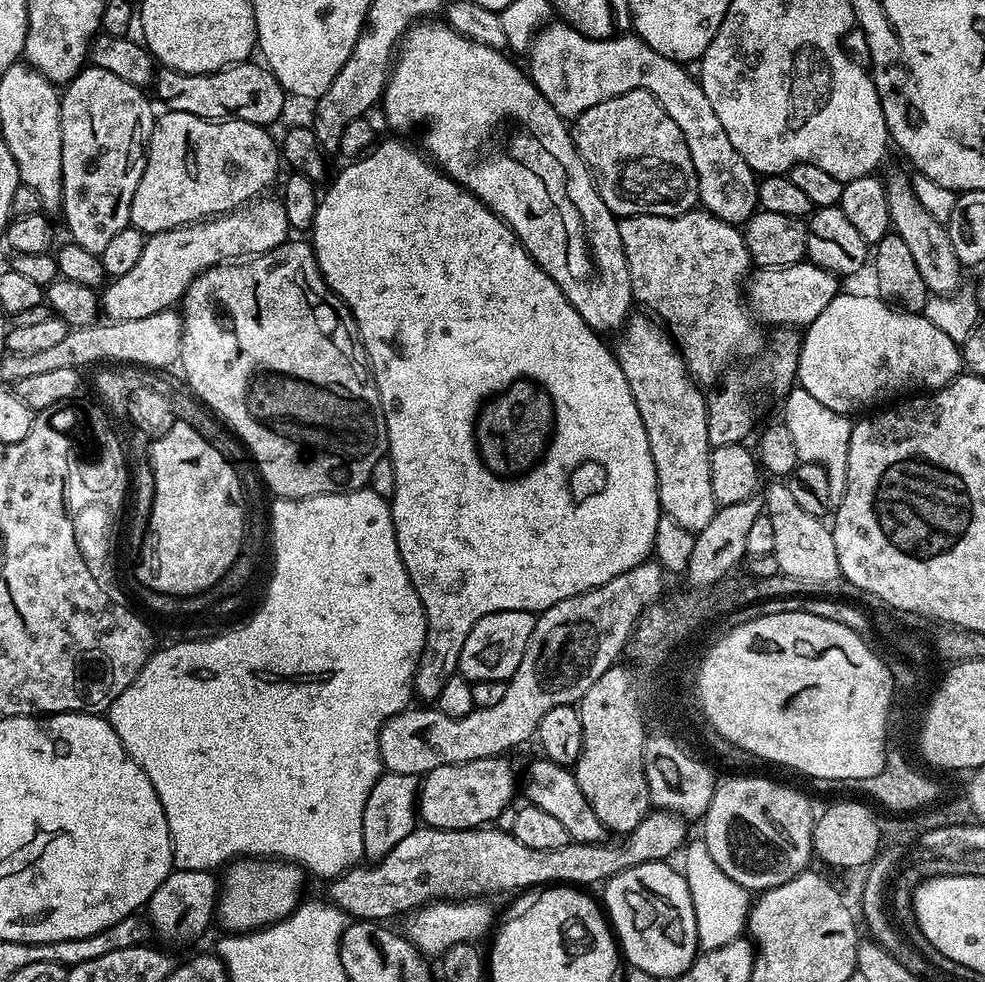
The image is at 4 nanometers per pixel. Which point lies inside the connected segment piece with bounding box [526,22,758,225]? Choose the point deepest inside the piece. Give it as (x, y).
(573, 72)

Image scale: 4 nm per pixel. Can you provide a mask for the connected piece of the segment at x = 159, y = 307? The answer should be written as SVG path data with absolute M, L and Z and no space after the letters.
M257 198L242 208L236 208L233 212L225 212L222 216L201 220L199 224L184 224L181 228L174 230L151 233L145 239L142 254L138 257L136 265L127 274L115 277L103 289L103 315L109 321L126 322L130 318L150 318L150 314L169 311L183 301L184 291L188 289L192 279L208 268L217 268L220 264L236 262L241 258L255 258L261 256L263 252L274 250L278 245L285 243L289 239L290 229L286 222L284 201L280 198L268 199Z

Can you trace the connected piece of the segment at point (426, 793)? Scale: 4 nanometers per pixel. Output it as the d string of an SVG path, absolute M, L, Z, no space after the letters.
M491 756L490 758L478 758L474 762L462 762L461 764L455 764L454 766L438 766L438 770L429 772L427 776L423 777L420 794L418 797L418 816L421 821L429 828L482 828L491 825L497 818L498 814L502 813L508 805L513 803L514 795L518 792L518 772L512 769L512 764L508 761L508 758L504 756Z

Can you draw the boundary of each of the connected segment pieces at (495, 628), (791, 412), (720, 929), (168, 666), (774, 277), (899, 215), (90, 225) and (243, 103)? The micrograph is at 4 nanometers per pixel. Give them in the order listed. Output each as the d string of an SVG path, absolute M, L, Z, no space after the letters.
M495 612L483 616L476 623L474 630L466 634L466 642L462 642L459 675L469 682L477 680L511 680L522 658L532 641L532 631L537 617L530 612Z
M799 386L788 392L782 407L784 407L782 423L790 430L798 460L805 464L820 464L827 470L830 478L830 506L835 508L844 497L849 440L853 425L851 419L847 415L826 408Z
M703 838L689 839L682 849L682 871L690 898L694 902L694 918L696 919L696 939L703 951L718 950L718 946L726 946L726 942L734 942L745 935L750 907L749 889L743 888L710 854L710 846L706 846Z
M361 490L359 492L331 492L328 496L307 496L301 500L276 498L271 502L273 503L272 577L268 580L268 593L264 596L264 605L241 628L232 628L229 632L222 633L221 636L210 637L209 640L184 640L181 644L172 644L169 648L162 649L161 652L160 649L153 651L152 655L148 657L146 666L142 666L142 670L134 678L134 682L130 682L130 686L126 686L126 690L122 690L122 694L118 694L118 698L108 707L106 719L118 734L118 738L128 752L128 756L134 758L134 762L138 762L138 766L142 766L146 778L150 778L150 782L158 794L158 802L162 802L162 810L166 814L166 822L172 835L172 862L179 871L198 870L199 872L212 872L216 870L216 867L219 869L231 861L241 858L279 858L303 868L305 873L312 875L313 872L316 876L335 878L348 871L348 869L357 867L364 860L362 810L366 810L366 798L370 794L374 782L378 782L378 778L382 775L380 731L390 717L409 707L411 700L408 699L413 699L412 679L416 673L418 658L422 654L424 643L426 642L428 619L424 617L424 607L414 590L412 580L408 576L406 566L400 557L396 531L392 521L392 509L385 497L371 490Z
M803 260L782 268L757 269L747 281L746 298L751 311L761 320L776 326L802 328L820 316L839 293L839 279L832 272Z
M892 172L883 177L886 202L889 206L891 231L906 242L910 255L914 257L914 266L918 266L918 274L922 274L922 282L926 282L932 296L950 296L961 287L960 271L962 265L958 254L954 254L954 245L950 242L947 227L935 216L928 212L929 205L920 200L912 186L911 175L904 172Z
M85 66L68 81L60 98L62 217L71 243L95 256L106 250L118 230L129 227L130 202L142 182L154 123L153 101L144 95L110 70Z
M245 62L223 68L221 72L209 72L206 76L195 76L185 72L164 70L155 77L155 99L165 105L169 112L194 114L203 120L241 120L261 126L272 123L284 112L286 93L276 81L276 76L259 63Z

